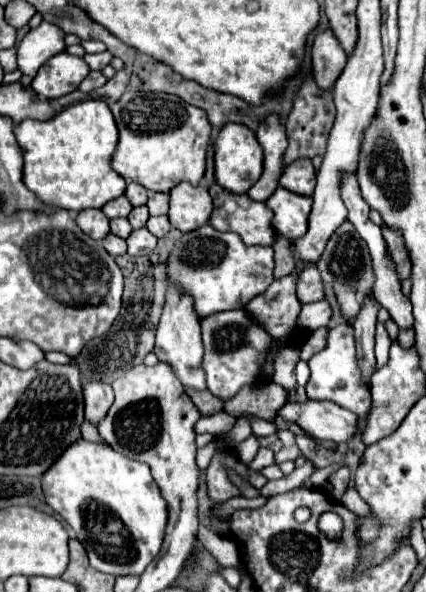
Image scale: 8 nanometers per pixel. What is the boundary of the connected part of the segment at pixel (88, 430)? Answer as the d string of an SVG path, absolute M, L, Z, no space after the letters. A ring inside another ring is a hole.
M84 421L82 423L82 426L80 426L80 430L81 430L82 437L84 439L91 441L91 442L104 443L104 440L99 435L97 428L94 425L90 424L89 422Z

